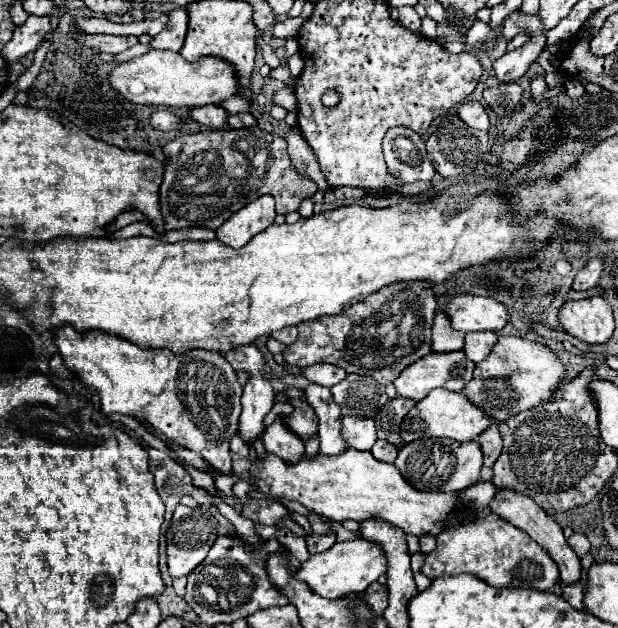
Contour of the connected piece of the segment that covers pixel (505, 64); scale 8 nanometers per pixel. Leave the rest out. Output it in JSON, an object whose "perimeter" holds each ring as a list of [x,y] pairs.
{"perimeter":[[[540,32],[540,34],[534,34],[532,40],[524,44],[522,48],[500,56],[492,66],[498,82],[516,82],[518,78],[522,78],[528,66],[538,58],[544,46],[546,46],[546,36],[544,32]]]}

